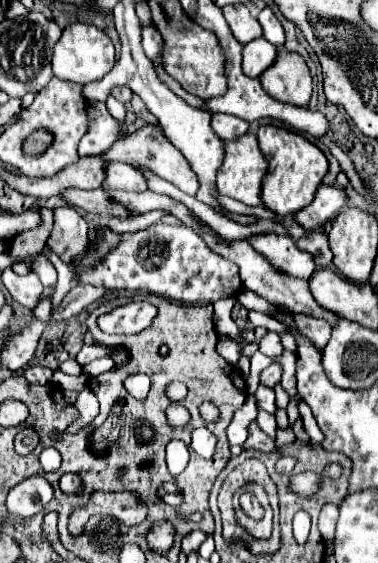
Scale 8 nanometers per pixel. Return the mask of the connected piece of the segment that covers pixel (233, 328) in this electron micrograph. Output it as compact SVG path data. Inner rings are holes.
M224 298L213 304L216 332L239 343L244 343L241 331L231 316L232 306L234 306L234 298Z

